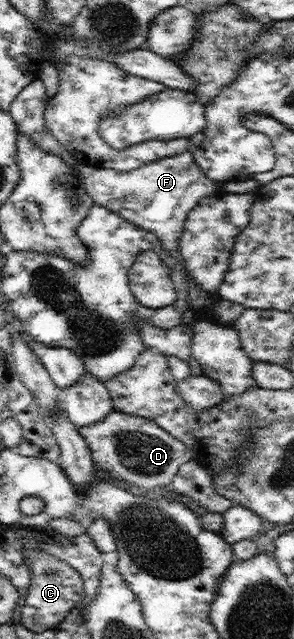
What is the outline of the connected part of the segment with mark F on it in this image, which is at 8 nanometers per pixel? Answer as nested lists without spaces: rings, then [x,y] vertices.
[[[190,150],[151,164],[143,164],[137,170],[119,172],[109,168],[95,169],[79,165],[77,168],[82,179],[83,188],[94,200],[94,204],[116,212],[121,218],[136,224],[139,228],[149,230],[157,235],[161,246],[177,260],[179,266],[185,267],[185,261],[179,250],[180,238],[189,211],[207,195],[218,190],[213,182],[193,160]]]

